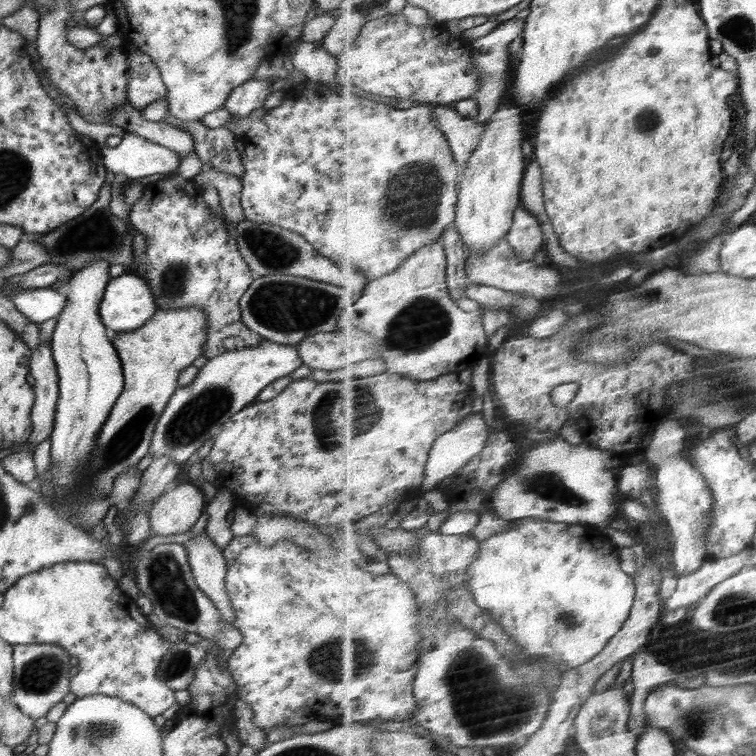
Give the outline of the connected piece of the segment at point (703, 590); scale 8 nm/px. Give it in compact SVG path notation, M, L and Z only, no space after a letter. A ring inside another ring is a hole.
M752 545L739 555L730 558L706 560L704 566L698 572L679 577L678 590L665 602L665 609L678 610L680 606L692 606L696 601L704 600L718 584L724 580L728 580L728 578L740 572L744 567L752 564L752 556L754 556L753 547Z

